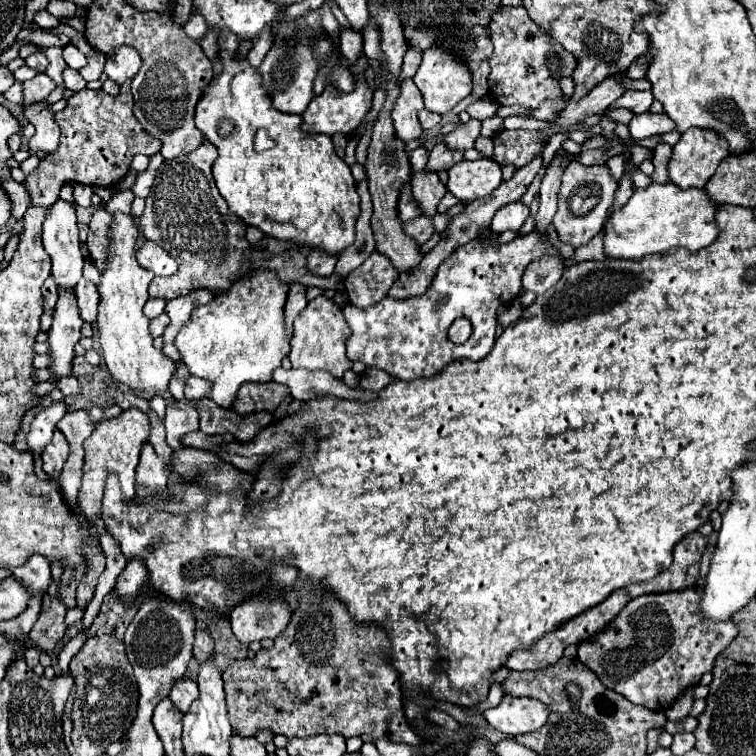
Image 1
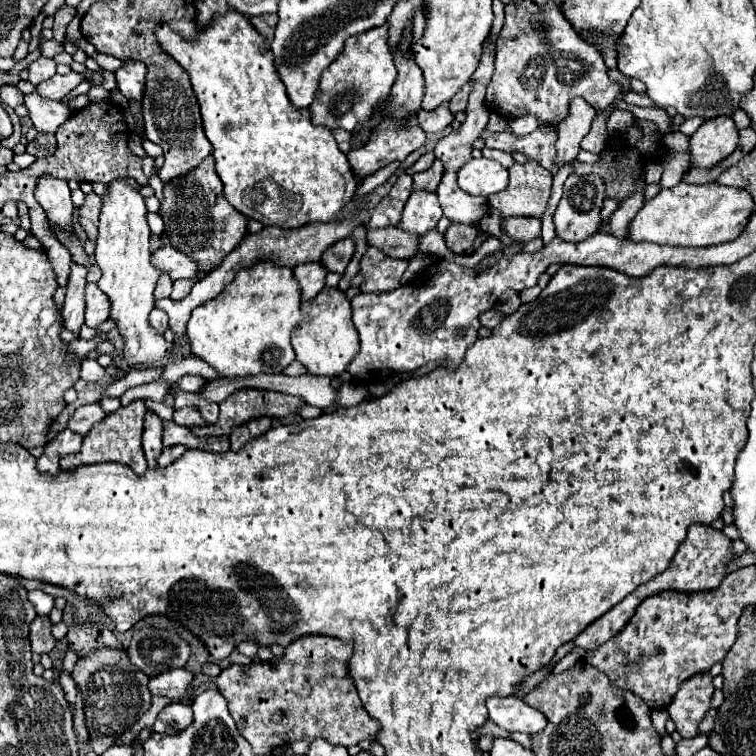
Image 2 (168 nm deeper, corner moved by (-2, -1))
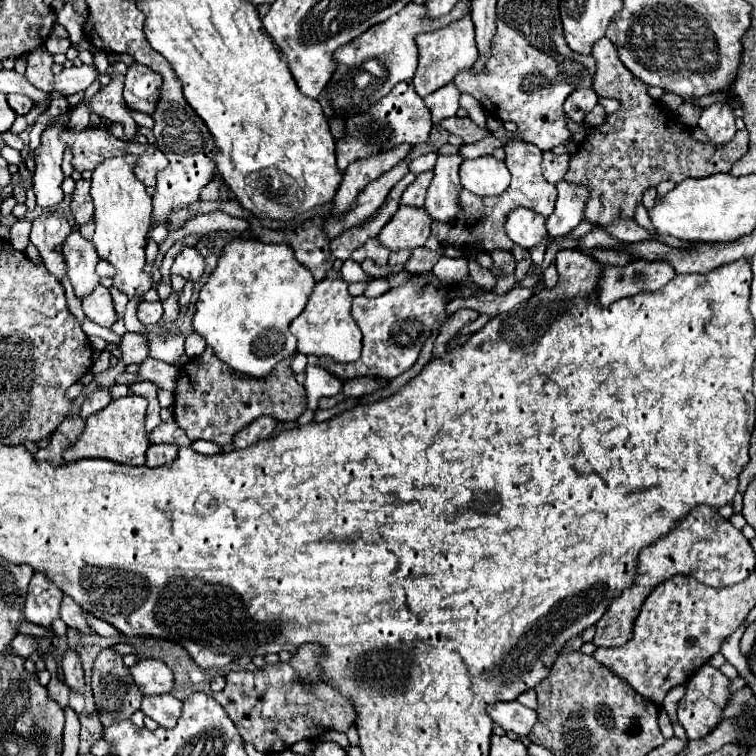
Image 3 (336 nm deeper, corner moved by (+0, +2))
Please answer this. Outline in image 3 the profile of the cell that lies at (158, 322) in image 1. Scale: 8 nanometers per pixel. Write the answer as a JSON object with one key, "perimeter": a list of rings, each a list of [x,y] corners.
{"perimeter":[[[161,301],[157,303],[139,303],[139,309],[137,309],[137,317],[143,325],[157,325],[163,317],[163,307],[161,307]]]}

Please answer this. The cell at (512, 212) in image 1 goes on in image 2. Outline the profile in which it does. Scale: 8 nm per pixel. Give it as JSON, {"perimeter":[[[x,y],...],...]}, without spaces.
{"perimeter":[[[509,218],[505,222],[505,234],[517,242],[531,242],[541,236],[539,218]]]}

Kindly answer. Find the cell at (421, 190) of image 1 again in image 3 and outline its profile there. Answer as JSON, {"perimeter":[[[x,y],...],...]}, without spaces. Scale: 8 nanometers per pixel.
{"perimeter":[[[401,205],[391,221],[381,229],[379,241],[391,251],[421,247],[431,233],[431,223],[433,217],[427,215],[423,207]]]}

